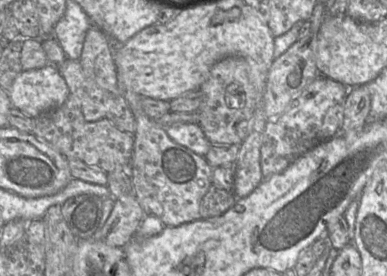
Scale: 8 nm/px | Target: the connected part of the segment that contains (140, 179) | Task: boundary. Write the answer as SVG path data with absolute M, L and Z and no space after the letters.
M123 89L123 97L126 99L136 120L134 147L131 158L133 195L136 197L145 215L158 217L166 227L177 227L202 219L201 201L213 184L213 168L204 157L170 139L166 130L145 114L141 101L142 98L147 97L142 97L127 89Z

